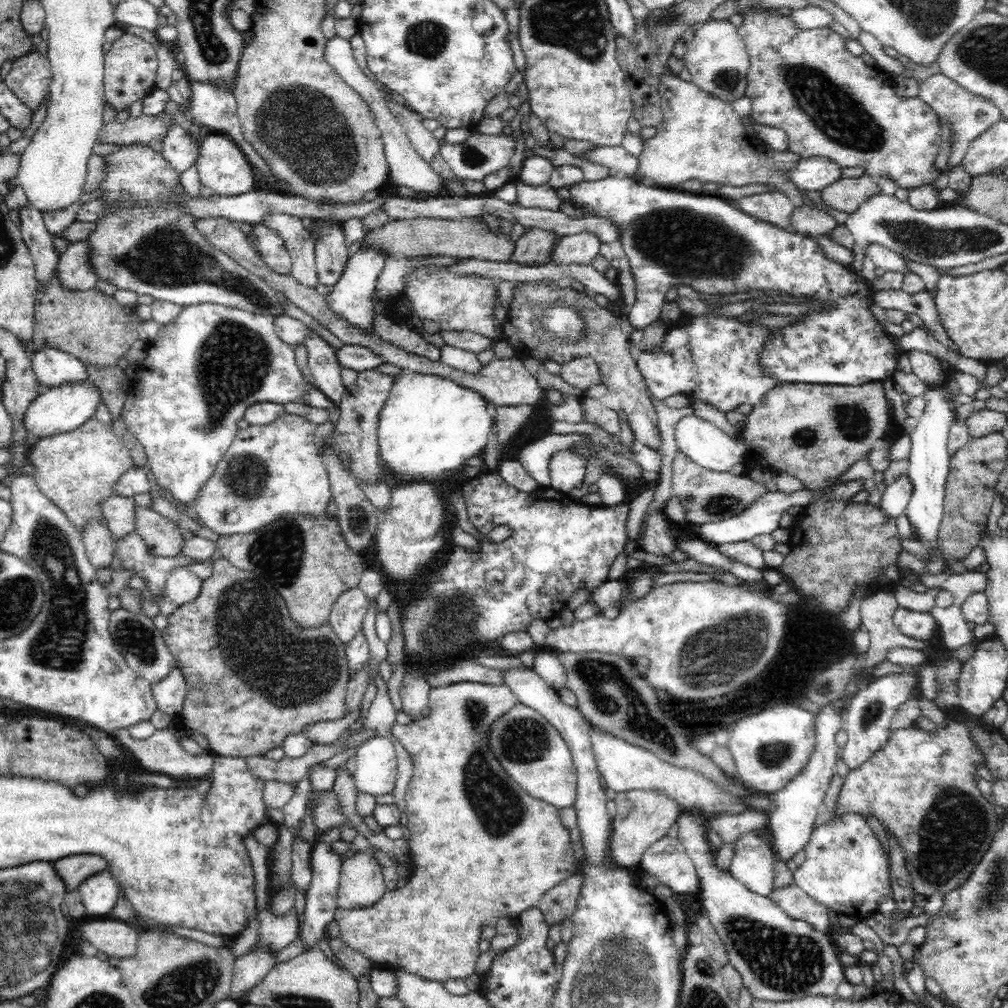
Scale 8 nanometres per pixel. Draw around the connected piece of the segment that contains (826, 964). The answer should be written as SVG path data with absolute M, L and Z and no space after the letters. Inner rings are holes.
M681 811L676 822L669 828L667 836L677 839L687 850L693 860L700 880L698 894L702 910L724 945L727 959L742 975L743 986L746 987L754 1000L759 1001L791 1001L799 997L838 996L838 986L844 982L844 966L838 961L838 950L830 936L814 930L805 920L789 917L770 897L760 896L748 890L738 882L729 870L720 870L716 866L716 849L708 840L708 822L710 816L701 812Z

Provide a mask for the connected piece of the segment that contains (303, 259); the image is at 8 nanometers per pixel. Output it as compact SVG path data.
M278 214L268 216L266 227L283 238L285 248L291 254L291 275L300 284L315 289L319 278L315 263L315 244L300 219Z

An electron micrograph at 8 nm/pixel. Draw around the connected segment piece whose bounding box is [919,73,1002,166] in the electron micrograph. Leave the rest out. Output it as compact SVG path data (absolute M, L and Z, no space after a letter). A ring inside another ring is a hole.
M934 74L924 80L919 86L919 98L928 104L940 119L947 120L952 129L952 154L948 166L960 165L970 144L1002 119L1002 111L992 101L966 91L944 74Z

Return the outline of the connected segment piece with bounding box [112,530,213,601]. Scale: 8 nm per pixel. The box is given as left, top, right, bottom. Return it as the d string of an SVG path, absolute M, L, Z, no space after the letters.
M134 530L115 543L114 560L112 560L112 571L122 569L134 570L136 576L146 581L148 592L145 596L153 601L153 597L166 587L166 575L177 567L188 567L190 564L212 564L211 558L194 560L182 556L164 558L160 556L149 556L144 539Z

